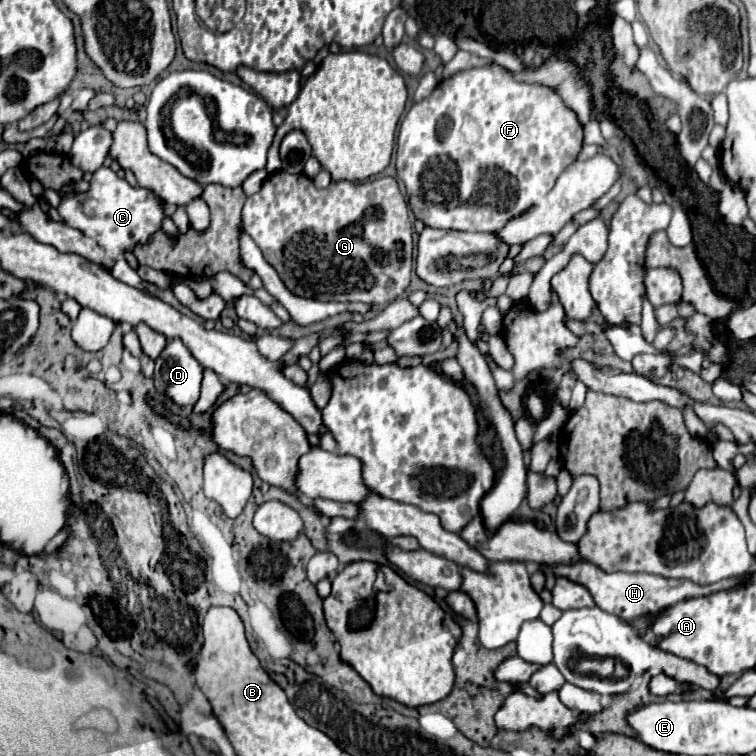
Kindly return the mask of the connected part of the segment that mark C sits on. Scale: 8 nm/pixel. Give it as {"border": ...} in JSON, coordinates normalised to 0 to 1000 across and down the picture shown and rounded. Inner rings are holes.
{"border":[[[132,221],[132,226],[124,229],[116,255],[82,261],[77,282],[93,300],[106,303],[116,316],[138,327],[148,343],[156,343],[164,332],[175,332],[180,321],[190,321],[201,306],[212,303],[217,290],[212,261],[196,250],[172,247],[169,239],[156,234],[146,221]]]}

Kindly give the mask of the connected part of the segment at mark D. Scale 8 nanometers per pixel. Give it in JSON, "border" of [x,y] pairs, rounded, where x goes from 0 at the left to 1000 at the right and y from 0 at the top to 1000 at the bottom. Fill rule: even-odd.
{"border":[[[228,448],[206,475],[206,517],[220,520],[238,538],[257,536],[265,520],[267,491],[267,483],[254,472],[246,456],[238,448]]]}

